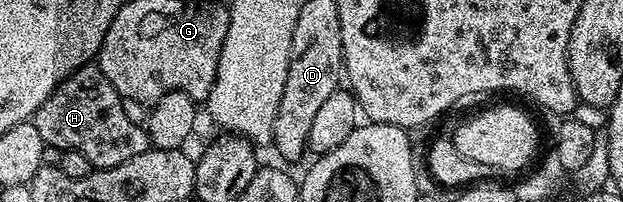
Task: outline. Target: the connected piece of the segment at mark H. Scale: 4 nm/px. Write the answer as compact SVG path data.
M92 62L82 65L61 80L50 98L38 106L30 123L36 127L38 134L42 134L45 144L65 152L86 154L93 169L113 168L150 147L147 131L126 118L119 93Z

